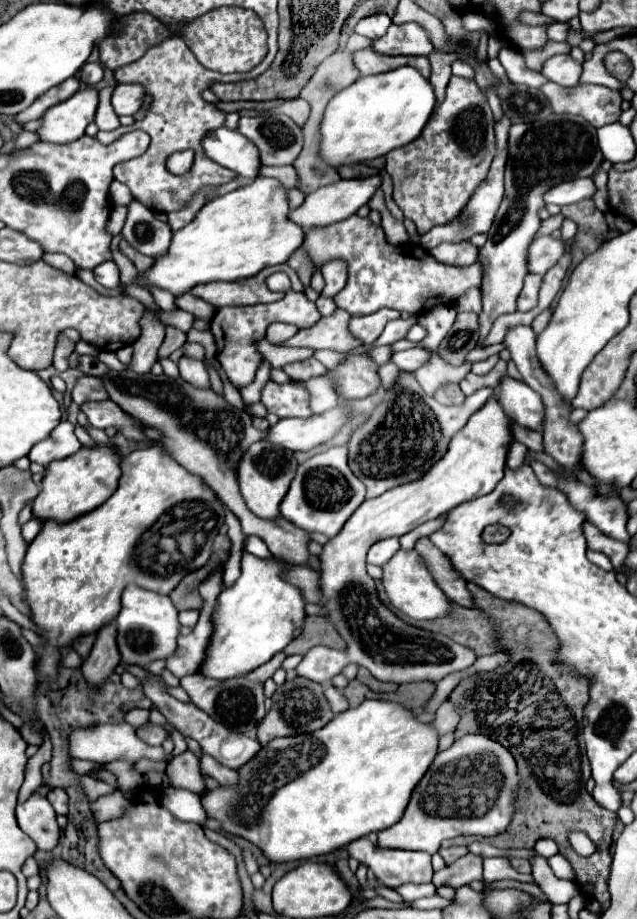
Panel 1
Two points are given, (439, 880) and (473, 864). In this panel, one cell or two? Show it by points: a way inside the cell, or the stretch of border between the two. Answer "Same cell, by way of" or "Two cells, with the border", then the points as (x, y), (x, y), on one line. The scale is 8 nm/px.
Same cell, by way of (456, 870)

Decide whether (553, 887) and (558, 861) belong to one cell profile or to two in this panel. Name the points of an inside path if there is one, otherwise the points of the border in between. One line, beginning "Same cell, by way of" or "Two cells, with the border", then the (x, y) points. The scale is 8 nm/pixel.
Two cells, with the border (547, 858), (548, 865), (550, 865), (556, 877), (575, 882)

